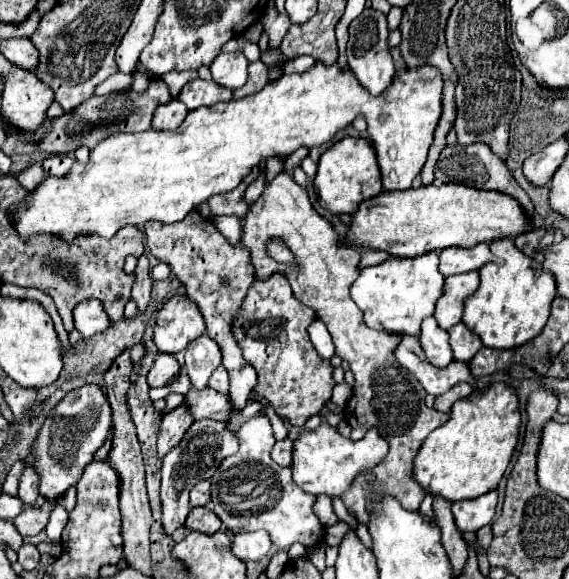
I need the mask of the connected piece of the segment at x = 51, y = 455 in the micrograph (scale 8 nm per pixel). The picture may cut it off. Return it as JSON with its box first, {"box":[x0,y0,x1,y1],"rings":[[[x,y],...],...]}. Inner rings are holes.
{"box":[30,383,110,499],"rings":[[[88,383],[70,391],[50,411],[30,449],[30,453],[36,457],[32,467],[40,477],[40,495],[44,499],[58,499],[80,481],[84,467],[104,445],[110,425],[110,405],[106,395],[102,393],[102,387],[96,383]]]}

